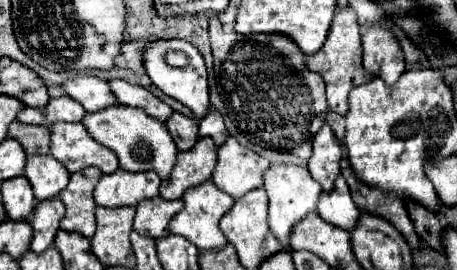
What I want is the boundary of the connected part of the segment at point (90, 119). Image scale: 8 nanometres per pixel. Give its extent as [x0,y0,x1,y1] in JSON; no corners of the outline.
[83,104,177,178]

